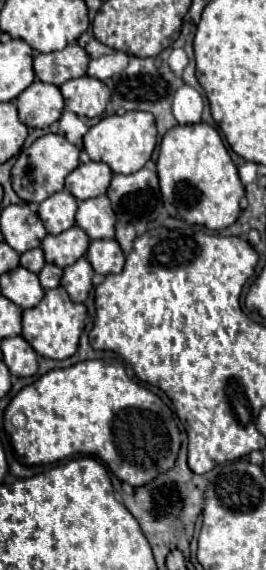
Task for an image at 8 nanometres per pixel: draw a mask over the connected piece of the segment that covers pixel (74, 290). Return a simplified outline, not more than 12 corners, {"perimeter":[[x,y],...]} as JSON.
{"perimeter":[[86,258],[64,268],[60,284],[70,300],[84,302],[94,270]]}

